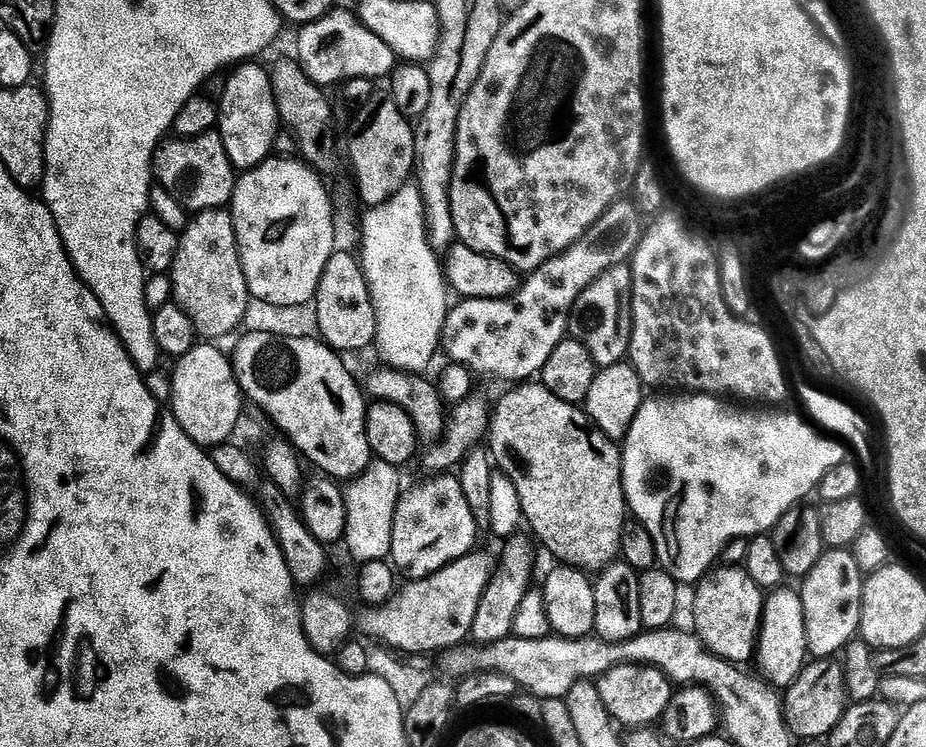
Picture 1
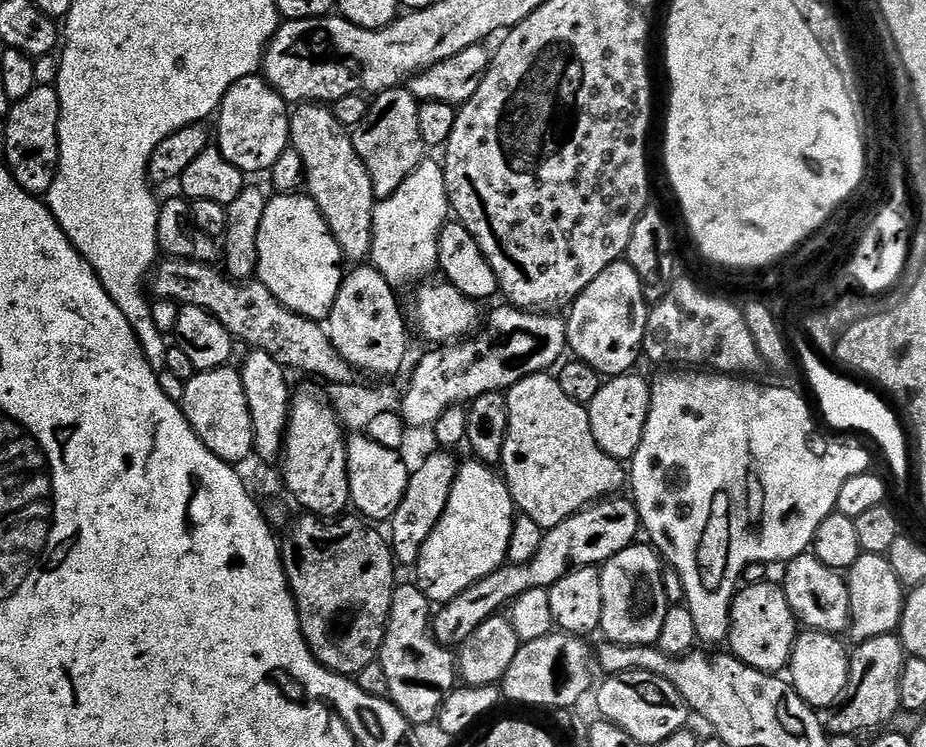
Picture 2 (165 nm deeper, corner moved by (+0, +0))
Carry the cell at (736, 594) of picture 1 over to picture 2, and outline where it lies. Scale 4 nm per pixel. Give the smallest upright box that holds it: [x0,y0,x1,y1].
[726,583,798,674]

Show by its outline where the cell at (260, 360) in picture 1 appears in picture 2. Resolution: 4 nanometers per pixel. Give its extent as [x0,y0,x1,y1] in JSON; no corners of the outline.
[347,434,410,521]

